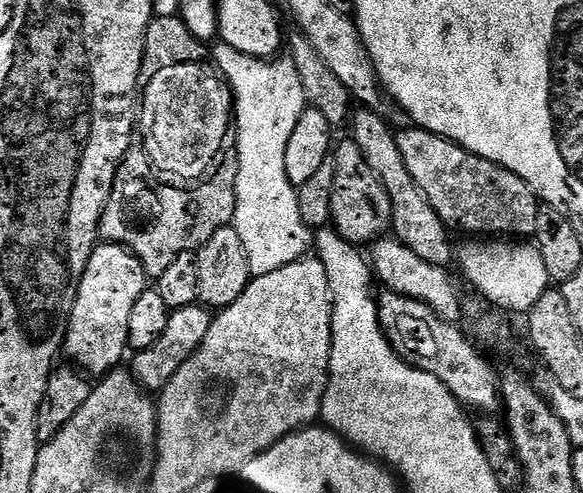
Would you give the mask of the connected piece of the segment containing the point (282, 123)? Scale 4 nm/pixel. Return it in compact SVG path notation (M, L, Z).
M219 42L217 46L215 51L213 48L212 59L214 55L215 61L218 62L217 70L232 92L232 115L236 120L236 135L238 131L236 213L232 226L236 233L240 233L240 241L244 241L244 253L248 253L251 276L276 273L276 269L284 269L284 265L292 265L298 259L307 258L312 247L311 228L306 227L304 217L300 217L298 192L288 181L288 169L284 169L284 153L288 153L288 141L296 130L296 121L300 121L300 117L308 110L304 88L296 66L289 57L256 59L232 49L227 43Z

